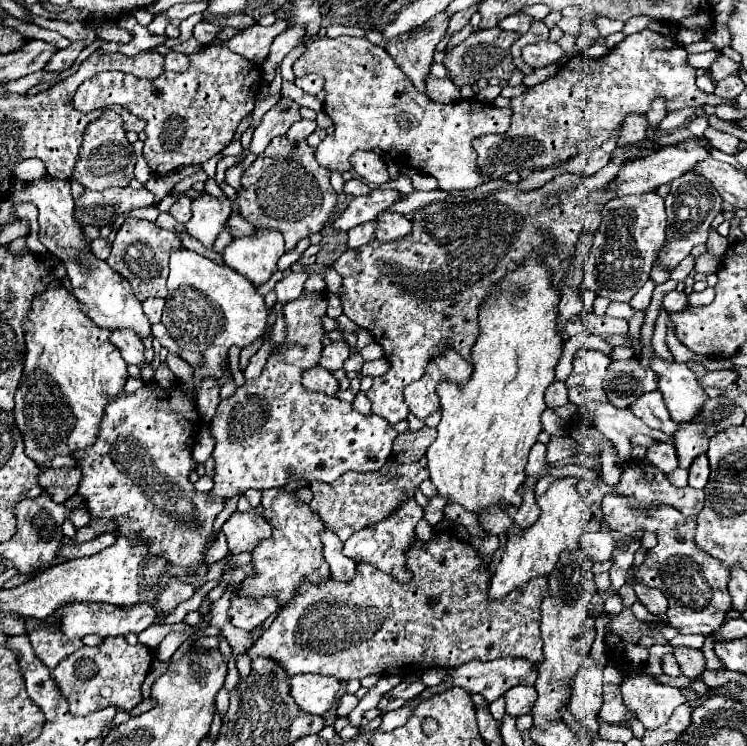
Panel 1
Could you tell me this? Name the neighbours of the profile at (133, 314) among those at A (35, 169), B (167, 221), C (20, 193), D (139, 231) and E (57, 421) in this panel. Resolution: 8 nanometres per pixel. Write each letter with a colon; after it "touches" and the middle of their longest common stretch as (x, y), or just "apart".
A: apart
B: apart
C: touches (72, 260)
D: touches (124, 279)
E: touches (89, 316)

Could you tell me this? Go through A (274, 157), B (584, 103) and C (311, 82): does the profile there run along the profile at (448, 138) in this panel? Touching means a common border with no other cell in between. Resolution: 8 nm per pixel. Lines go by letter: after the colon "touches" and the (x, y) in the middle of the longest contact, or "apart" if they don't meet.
A: touches (319, 163)
B: touches (485, 135)
C: touches (315, 75)

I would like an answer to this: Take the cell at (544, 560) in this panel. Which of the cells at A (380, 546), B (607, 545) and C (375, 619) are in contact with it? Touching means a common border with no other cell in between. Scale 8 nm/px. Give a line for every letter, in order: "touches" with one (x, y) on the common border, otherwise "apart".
A: apart
B: touches (579, 539)
C: touches (511, 591)

